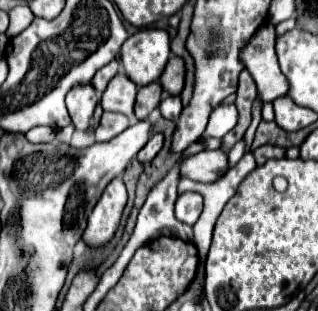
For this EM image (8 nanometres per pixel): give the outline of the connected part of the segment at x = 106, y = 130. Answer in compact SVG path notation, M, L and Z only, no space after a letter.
M104 112L102 118L100 118L100 124L96 128L96 142L108 142L110 138L124 132L128 126L130 126L130 122L124 114Z

